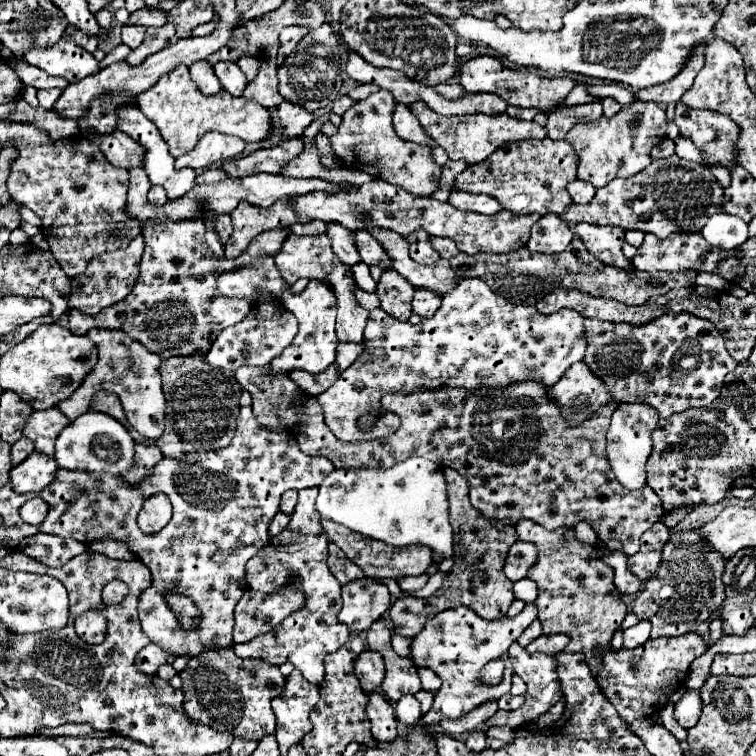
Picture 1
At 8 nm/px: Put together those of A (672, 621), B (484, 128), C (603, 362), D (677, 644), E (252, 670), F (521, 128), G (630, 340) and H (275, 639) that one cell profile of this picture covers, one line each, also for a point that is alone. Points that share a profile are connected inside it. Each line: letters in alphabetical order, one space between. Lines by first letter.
A
B F
C G
D
E
H

